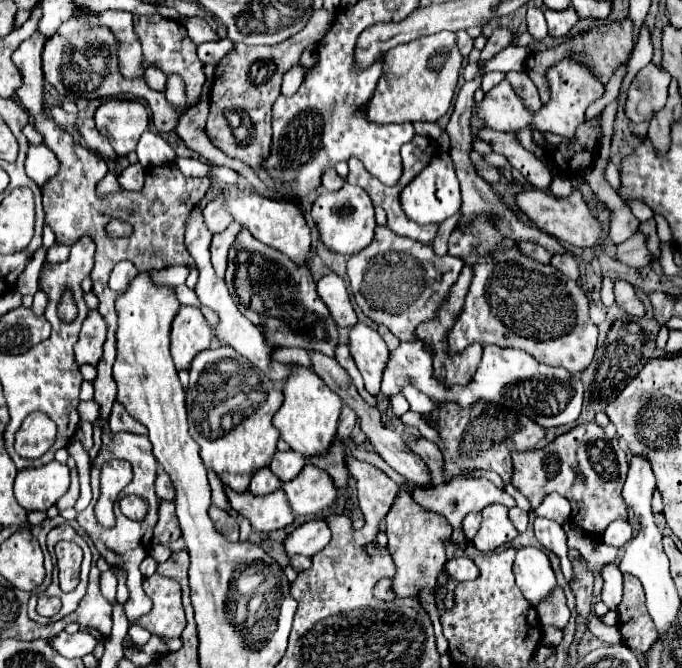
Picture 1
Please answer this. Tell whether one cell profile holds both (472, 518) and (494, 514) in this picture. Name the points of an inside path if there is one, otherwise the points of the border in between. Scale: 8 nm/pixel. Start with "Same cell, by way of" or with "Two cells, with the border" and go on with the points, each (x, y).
Two cells, with the border (472, 542), (472, 538), (477, 534), (477, 531), (480, 529), (480, 522), (482, 521), (482, 512)

